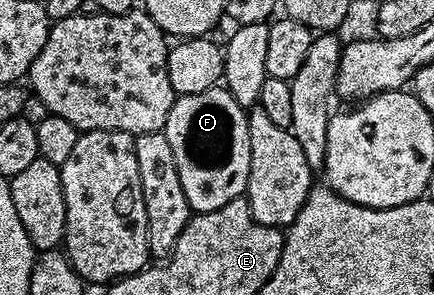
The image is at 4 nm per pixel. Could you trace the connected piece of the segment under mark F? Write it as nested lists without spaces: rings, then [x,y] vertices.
[[[220,85],[212,86],[207,92],[174,97],[171,116],[167,116],[163,132],[167,136],[167,144],[171,144],[171,152],[175,152],[179,184],[183,184],[190,211],[198,214],[215,212],[215,208],[223,208],[223,204],[245,194],[251,172],[251,136],[247,136],[248,123],[246,107],[237,103],[235,96],[231,96],[231,92]]]

